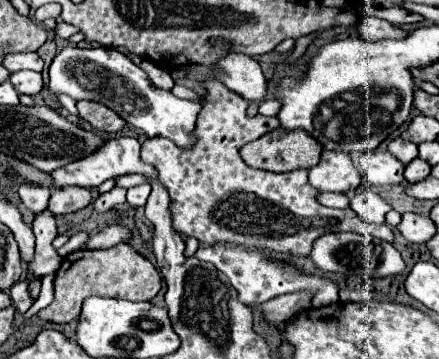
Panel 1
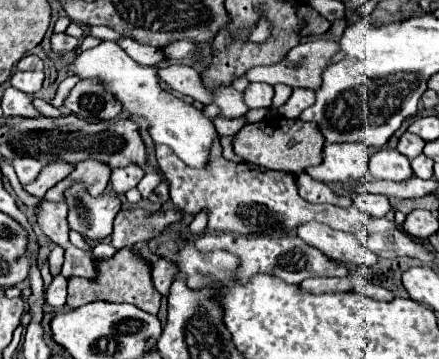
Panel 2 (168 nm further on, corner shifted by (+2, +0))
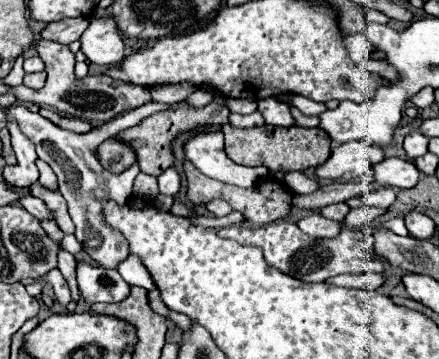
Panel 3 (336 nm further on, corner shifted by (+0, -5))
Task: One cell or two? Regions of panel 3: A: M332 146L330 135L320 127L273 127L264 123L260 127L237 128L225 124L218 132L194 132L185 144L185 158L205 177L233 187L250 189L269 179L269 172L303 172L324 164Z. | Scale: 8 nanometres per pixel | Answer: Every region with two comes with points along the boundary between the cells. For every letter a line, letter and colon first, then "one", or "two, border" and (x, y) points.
A: two, border (221, 130), (224, 137), (225, 153), (233, 161), (240, 165), (264, 166), (269, 171)

